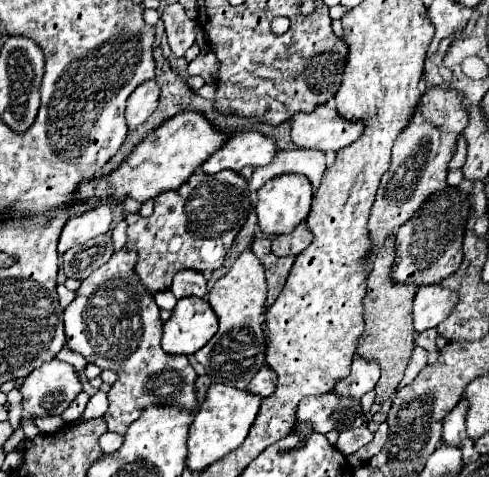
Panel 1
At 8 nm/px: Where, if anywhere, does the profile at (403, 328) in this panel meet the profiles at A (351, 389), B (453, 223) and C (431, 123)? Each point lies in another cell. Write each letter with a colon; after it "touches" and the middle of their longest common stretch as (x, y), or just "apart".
A: touches (377, 362)
B: touches (393, 267)
C: touches (382, 243)

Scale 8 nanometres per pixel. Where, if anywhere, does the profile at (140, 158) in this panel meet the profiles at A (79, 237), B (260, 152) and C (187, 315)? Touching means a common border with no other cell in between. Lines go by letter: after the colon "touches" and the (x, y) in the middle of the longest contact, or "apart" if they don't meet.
A: touches (89, 209)
B: touches (211, 154)
C: apart

